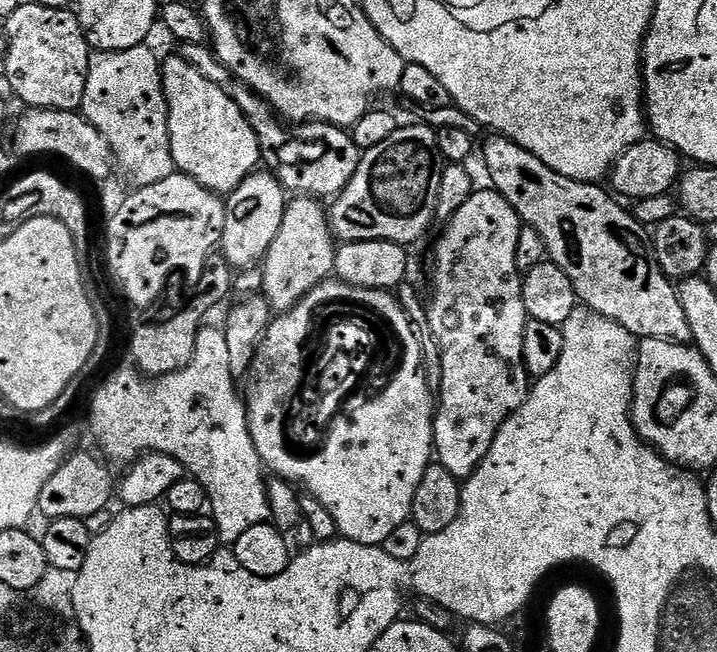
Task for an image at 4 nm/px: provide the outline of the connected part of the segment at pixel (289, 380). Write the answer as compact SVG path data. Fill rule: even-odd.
M335 278L324 280L317 288L310 290L310 294L306 294L297 302L290 316L291 319L304 320L304 332L308 337L301 342L297 352L288 348L286 341L280 340L276 344L276 356L270 357L269 360L257 359L254 371L250 376L252 385L249 386L248 392L246 391L244 396L244 405L248 408L248 425L250 434L254 438L254 446L260 455L260 461L264 463L265 469L269 473L279 476L293 486L299 486L330 512L331 518L334 518L336 523L336 531L343 539L353 540L359 544L382 546L389 534L411 517L418 482L422 482L422 474L426 474L428 465L434 460L432 435L436 421L436 404L434 403L434 393L426 386L426 378L423 377L422 351L414 323L392 292L366 290L358 286L350 286ZM295 408L296 416L288 416L288 412L294 411Z

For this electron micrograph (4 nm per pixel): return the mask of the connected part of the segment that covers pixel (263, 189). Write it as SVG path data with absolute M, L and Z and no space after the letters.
M257 170L244 179L242 186L231 192L226 205L225 230L219 243L219 247L224 250L223 259L236 270L259 265L270 250L270 242L278 238L278 226L282 226L286 207L286 189L271 172Z

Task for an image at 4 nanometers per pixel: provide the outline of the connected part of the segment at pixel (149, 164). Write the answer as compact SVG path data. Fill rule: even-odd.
M148 46L118 50L117 52L92 52L90 70L86 74L86 94L82 114L110 142L115 163L131 189L160 182L173 174L176 167L170 150L168 133L168 103L164 97L164 79L160 73L161 57L156 57Z

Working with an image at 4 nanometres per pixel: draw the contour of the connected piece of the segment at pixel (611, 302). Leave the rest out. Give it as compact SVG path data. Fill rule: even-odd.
M495 134L489 135L489 140L483 141L484 144L484 168L488 171L488 176L492 179L491 187L502 194L502 198L506 198L506 202L510 202L510 206L514 206L514 210L520 216L521 221L527 227L538 230L538 234L544 243L544 251L547 259L559 266L568 277L572 279L572 285L576 291L576 299L583 307L589 308L591 312L602 314L607 320L618 322L618 326L622 326L626 330L630 330L630 334L640 340L671 340L674 344L692 344L692 335L690 334L690 322L686 322L686 310L682 310L682 302L677 285L668 279L661 268L658 258L656 257L656 249L654 247L653 237L650 235L649 229L645 225L638 223L635 215L631 211L628 212L623 208L625 205L619 199L613 198L607 191L606 193L600 189L599 183L583 184L577 180L566 178L562 174L558 174L554 170L550 170L550 166L546 166L546 162L542 162L542 158L534 158L534 154L530 154L530 150L522 150L522 146L518 146L514 141L508 140L505 136Z

